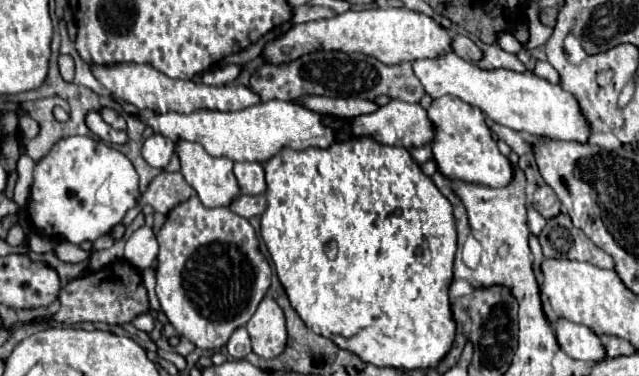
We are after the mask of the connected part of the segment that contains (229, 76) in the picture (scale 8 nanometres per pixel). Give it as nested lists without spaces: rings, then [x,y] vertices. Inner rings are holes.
[[[227,65],[221,69],[211,69],[203,73],[203,83],[205,85],[227,85],[235,81],[239,73],[241,73],[241,65]]]

